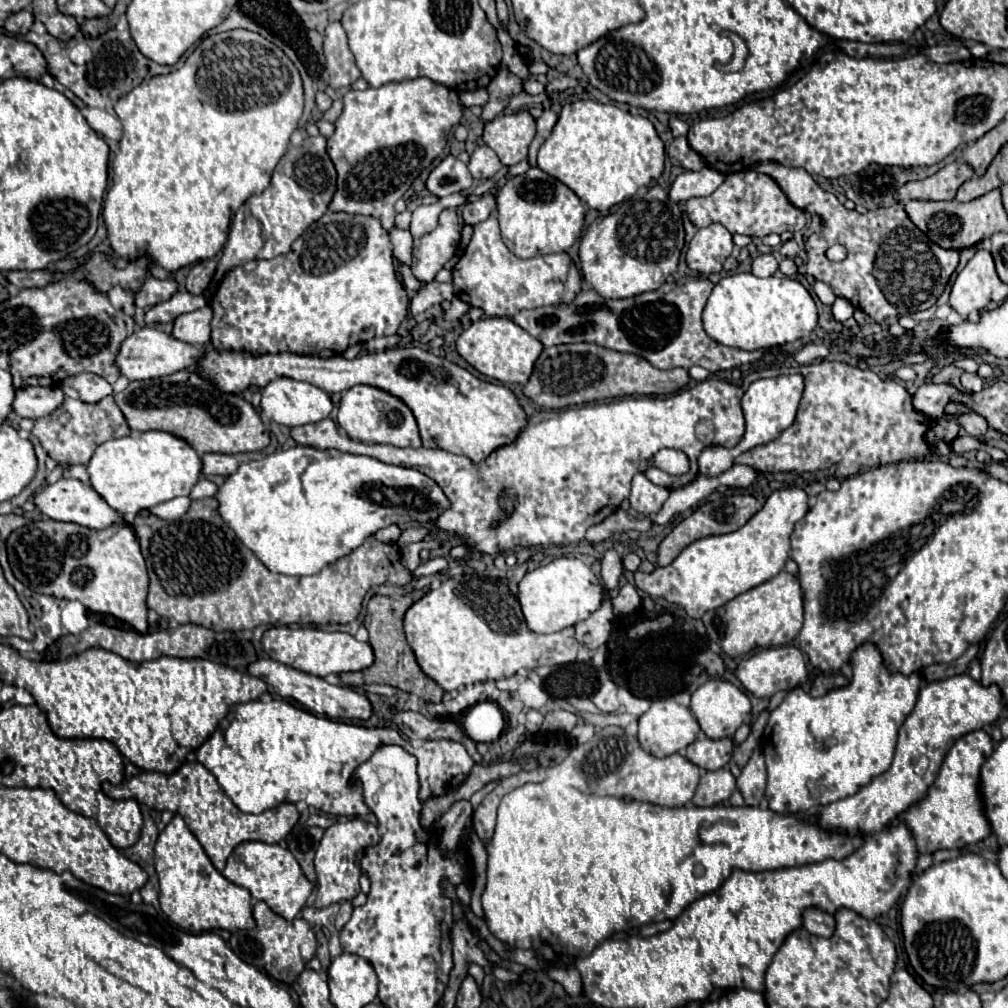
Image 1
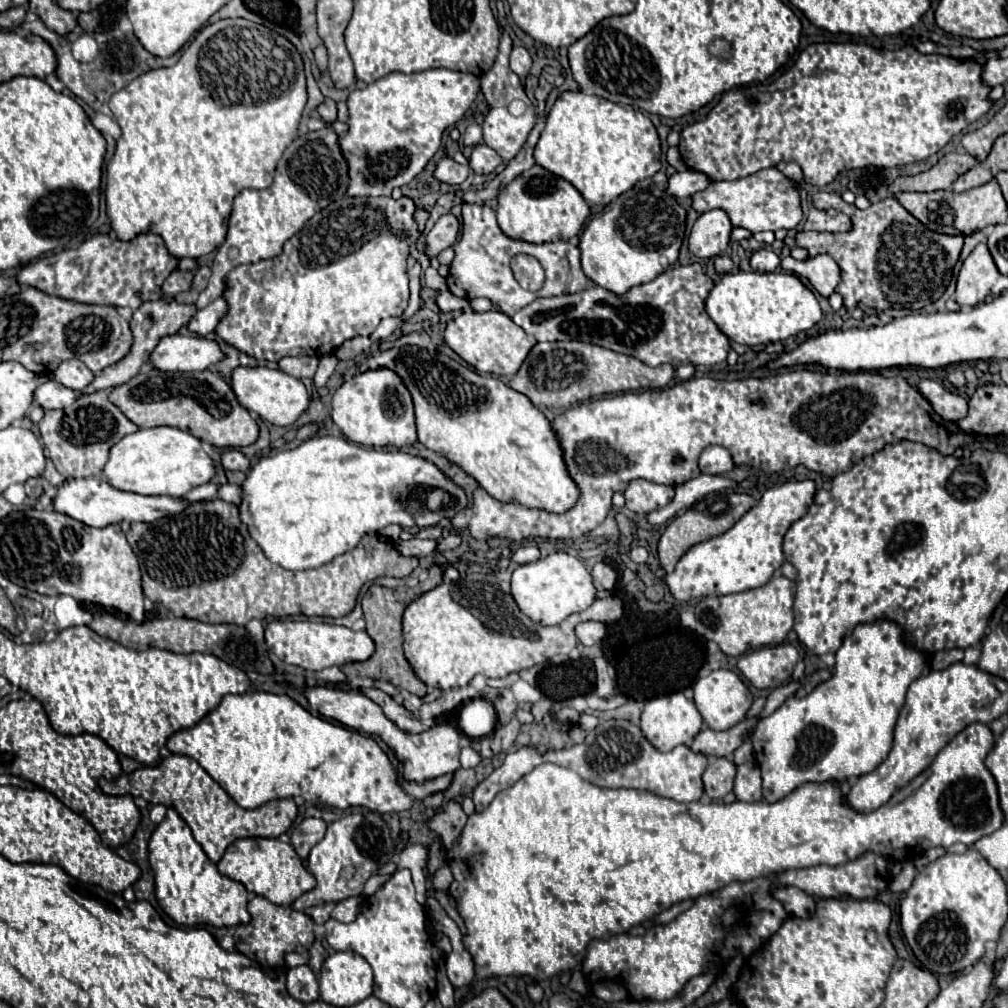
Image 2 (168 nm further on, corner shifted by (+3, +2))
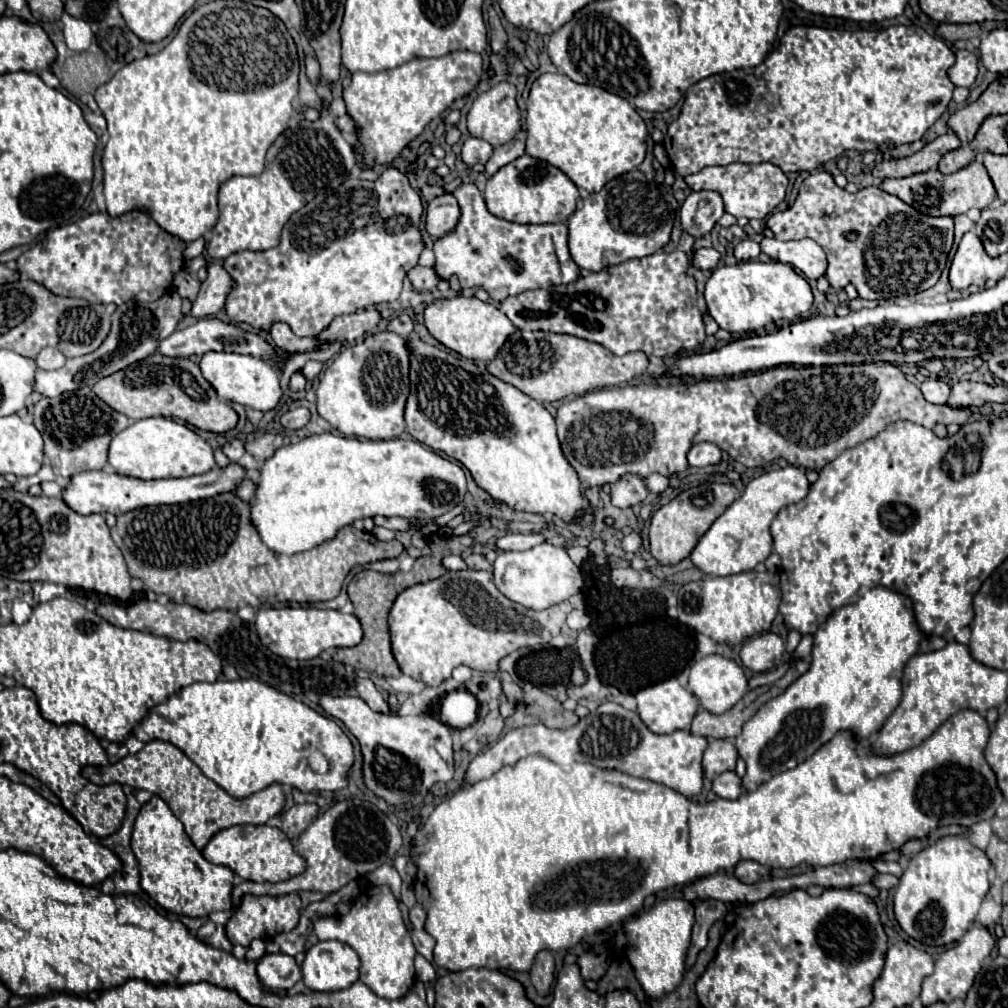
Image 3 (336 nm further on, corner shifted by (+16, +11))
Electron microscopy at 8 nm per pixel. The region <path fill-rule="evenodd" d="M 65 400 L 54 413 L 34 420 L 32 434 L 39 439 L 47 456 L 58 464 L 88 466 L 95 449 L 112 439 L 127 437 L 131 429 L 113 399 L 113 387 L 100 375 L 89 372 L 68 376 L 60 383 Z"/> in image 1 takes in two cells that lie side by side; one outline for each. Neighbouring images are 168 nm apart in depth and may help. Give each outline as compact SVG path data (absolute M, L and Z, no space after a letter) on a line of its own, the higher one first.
M89 372L68 376L60 383L65 398L80 399L86 403L99 403L108 395L113 395L113 387L100 375Z
M113 395L104 397L99 403L86 403L80 399L65 398L63 405L54 413L33 422L34 428L31 433L39 439L47 456L68 468L73 465L88 466L95 449L102 443L131 434L126 418L116 405Z

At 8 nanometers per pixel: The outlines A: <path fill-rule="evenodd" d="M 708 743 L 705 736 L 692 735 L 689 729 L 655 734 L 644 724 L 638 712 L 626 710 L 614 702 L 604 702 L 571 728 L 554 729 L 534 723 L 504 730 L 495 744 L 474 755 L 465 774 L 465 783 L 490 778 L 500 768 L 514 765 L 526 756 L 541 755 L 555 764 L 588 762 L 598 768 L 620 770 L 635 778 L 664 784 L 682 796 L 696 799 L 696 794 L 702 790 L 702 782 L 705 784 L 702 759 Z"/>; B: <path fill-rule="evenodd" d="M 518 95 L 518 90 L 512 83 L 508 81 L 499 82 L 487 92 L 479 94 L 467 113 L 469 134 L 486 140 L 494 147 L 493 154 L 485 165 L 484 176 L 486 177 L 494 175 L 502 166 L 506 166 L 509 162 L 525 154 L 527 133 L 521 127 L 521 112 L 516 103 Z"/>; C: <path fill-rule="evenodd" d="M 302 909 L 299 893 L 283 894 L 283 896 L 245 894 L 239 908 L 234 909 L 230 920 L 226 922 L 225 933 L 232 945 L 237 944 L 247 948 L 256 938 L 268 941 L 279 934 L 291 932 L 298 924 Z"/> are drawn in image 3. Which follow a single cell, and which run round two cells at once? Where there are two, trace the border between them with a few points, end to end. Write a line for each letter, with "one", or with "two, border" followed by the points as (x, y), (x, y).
A: one
B: two, border (521, 127), (509, 141), (494, 147)
C: one

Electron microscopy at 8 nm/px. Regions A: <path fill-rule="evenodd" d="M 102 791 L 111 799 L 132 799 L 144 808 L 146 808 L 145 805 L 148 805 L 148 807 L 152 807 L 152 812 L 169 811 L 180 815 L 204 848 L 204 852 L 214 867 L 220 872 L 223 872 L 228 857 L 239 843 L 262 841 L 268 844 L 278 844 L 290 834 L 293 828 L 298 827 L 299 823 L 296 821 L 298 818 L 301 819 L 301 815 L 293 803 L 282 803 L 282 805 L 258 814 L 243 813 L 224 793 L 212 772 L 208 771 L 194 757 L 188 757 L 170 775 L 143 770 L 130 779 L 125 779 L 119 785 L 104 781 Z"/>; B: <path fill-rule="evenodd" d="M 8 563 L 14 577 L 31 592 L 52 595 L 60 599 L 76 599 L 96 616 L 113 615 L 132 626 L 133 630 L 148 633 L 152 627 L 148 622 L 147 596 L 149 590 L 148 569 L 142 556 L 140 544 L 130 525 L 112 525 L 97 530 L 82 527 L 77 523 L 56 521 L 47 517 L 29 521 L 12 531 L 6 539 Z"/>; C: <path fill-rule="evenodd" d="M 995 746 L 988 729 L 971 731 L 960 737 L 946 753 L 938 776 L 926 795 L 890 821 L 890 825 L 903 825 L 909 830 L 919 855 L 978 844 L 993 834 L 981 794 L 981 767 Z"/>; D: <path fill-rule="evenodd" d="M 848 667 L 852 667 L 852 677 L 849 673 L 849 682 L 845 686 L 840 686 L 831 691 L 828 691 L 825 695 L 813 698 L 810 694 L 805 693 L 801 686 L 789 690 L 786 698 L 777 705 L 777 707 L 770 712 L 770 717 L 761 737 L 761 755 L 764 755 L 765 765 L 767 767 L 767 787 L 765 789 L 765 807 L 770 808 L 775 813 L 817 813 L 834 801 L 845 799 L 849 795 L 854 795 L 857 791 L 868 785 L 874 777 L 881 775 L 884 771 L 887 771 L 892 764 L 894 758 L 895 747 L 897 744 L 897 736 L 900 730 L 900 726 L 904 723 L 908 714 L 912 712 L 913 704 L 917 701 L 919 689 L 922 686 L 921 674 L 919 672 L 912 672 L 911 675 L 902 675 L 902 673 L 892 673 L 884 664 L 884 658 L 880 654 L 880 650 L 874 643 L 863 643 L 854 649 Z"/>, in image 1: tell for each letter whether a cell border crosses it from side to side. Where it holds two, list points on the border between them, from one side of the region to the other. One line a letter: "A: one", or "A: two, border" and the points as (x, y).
A: one
B: one
C: one
D: one

